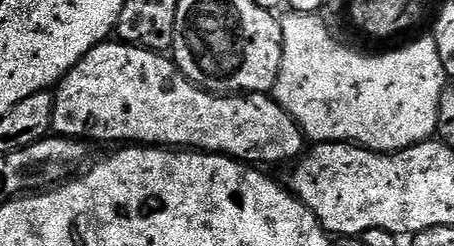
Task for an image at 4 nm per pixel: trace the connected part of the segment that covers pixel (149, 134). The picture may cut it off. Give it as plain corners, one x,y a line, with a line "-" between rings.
106,41
100,43
98,47
95,49
91,49
88,51
85,56
78,61
77,64
69,72
67,72
64,77
62,77
61,82
56,84
55,94
53,97
55,101
55,113
53,114
53,129
52,134
57,137
64,137
66,139
80,139
82,141
90,141
89,139
94,139
97,143
117,143
113,145
121,145
126,141
132,141
137,145
152,145
154,147
163,147
166,149
196,149
199,151
203,151
206,153
212,153
214,155
228,155
230,159
238,160
246,165
265,165
261,163
286,163
286,165
292,164
294,161
301,158
303,152
307,147
307,140
304,135
301,134
301,128
298,127
296,121
292,119
289,115
289,112
284,111
279,104
277,104
276,98
272,94
269,93
214,93
212,91
204,91
202,87
196,87
194,83
191,82
187,76
182,73
176,65
176,62
168,54
159,52
159,51
148,51
147,49
143,49
142,47
133,47
130,43
123,43
120,41

